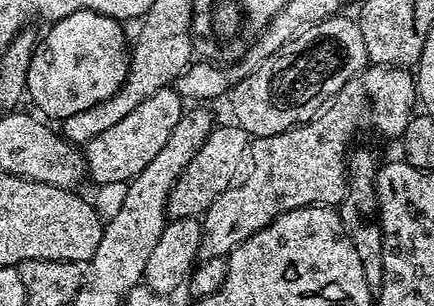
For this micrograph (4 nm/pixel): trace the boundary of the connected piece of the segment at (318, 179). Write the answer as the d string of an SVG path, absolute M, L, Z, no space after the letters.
M367 64L359 74L352 76L352 80L348 80L348 84L344 84L344 88L337 90L330 97L330 101L323 102L308 121L276 136L253 139L248 146L250 171L246 175L243 173L228 189L220 192L220 196L216 196L216 200L212 200L212 204L208 204L208 208L201 215L202 246L198 250L198 258L220 258L229 255L244 239L262 230L271 220L289 210L301 206L337 207L346 196L345 161L348 147L351 145L349 142L362 133L401 139L404 128L408 128L415 113L414 102L416 106L416 78L411 71L409 74L398 66Z

